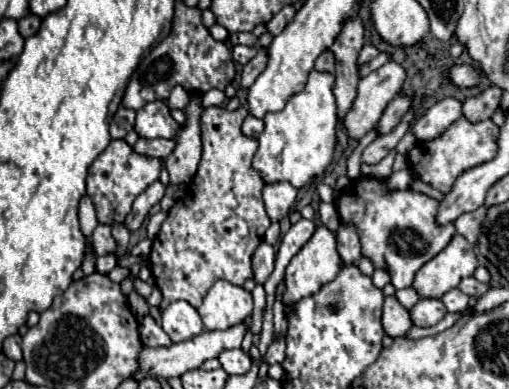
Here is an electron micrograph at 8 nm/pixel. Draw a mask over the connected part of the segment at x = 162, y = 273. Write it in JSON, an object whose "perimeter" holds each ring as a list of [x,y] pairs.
{"perimeter":[[[239,106],[237,110],[227,108],[205,108],[201,114],[201,144],[203,154],[193,182],[187,186],[183,198],[179,198],[171,210],[167,212],[165,222],[157,238],[153,240],[149,254],[149,268],[155,280],[155,286],[161,290],[163,300],[159,310],[175,300],[187,300],[193,306],[201,306],[203,296],[217,280],[227,280],[235,286],[243,286],[245,280],[253,278],[251,256],[255,248],[263,242],[263,234],[269,228],[269,218],[265,214],[265,206],[261,200],[263,180],[255,170],[251,170],[251,158],[255,156],[255,138],[247,138],[241,134],[241,122],[247,116],[247,108]]]}

